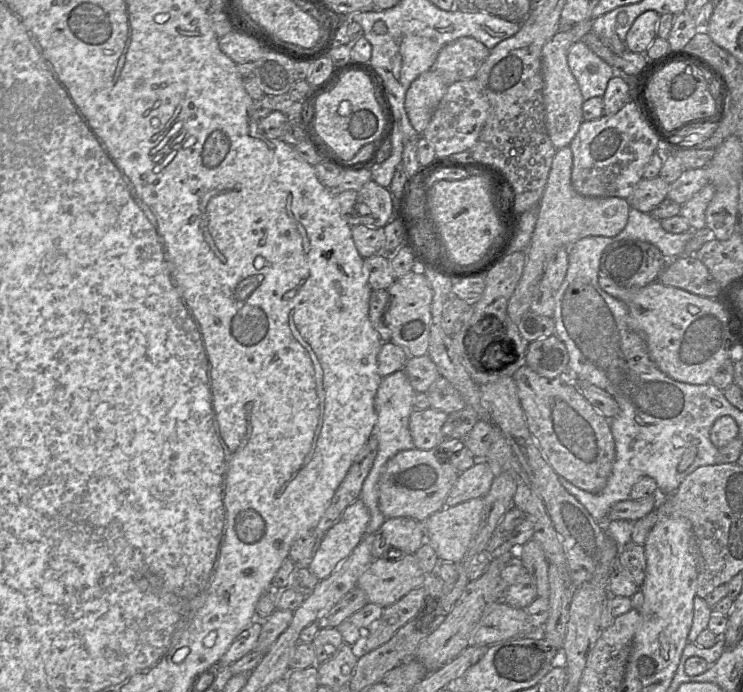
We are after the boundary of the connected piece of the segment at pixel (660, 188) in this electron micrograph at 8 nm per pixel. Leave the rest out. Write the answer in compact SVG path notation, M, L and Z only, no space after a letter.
M659 176L642 178L635 186L632 194L627 198L627 201L632 208L649 213L667 198L668 190L669 183Z

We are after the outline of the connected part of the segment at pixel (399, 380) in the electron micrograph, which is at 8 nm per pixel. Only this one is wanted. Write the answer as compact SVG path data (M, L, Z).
M398 370L383 377L375 396L375 410L377 422L373 429L373 435L378 440L378 452L374 464L366 477L359 495L359 499L369 509L371 519L366 529L366 534L375 534L386 521L385 516L379 509L378 502L378 480L388 462L397 453L415 448L410 430L409 419L414 411L413 400L416 391L412 388L404 370Z

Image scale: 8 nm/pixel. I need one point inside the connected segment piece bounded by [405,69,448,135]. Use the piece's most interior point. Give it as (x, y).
(424, 94)

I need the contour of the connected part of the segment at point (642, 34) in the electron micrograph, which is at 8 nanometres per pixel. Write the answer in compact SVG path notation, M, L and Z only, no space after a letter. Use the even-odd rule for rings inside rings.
M647 10L639 15L626 35L627 49L636 53L645 53L657 37L659 18L660 14L653 10Z

